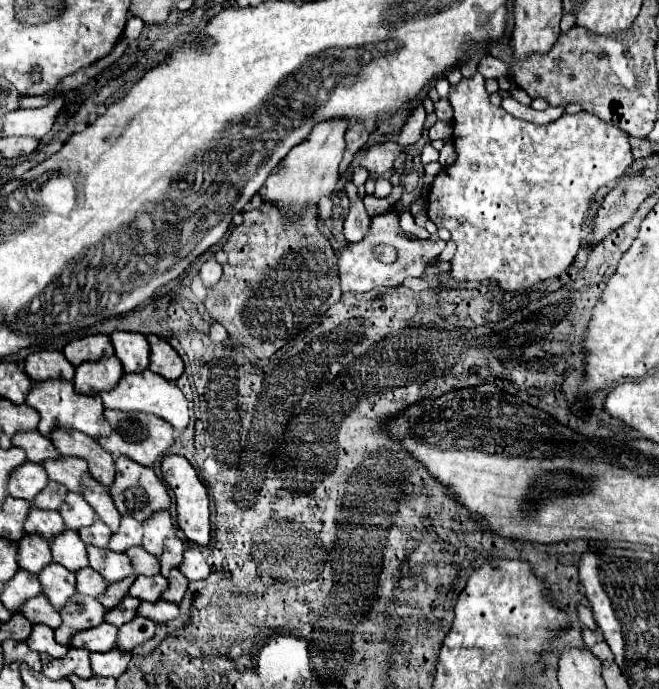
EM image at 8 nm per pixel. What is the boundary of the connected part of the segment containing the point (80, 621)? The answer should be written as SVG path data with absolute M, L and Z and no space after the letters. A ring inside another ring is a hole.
M75 592L59 612L63 620L61 626L55 630L55 640L59 644L69 644L69 638L75 632L101 624L105 616L105 608L99 604L97 598L83 596L79 592Z

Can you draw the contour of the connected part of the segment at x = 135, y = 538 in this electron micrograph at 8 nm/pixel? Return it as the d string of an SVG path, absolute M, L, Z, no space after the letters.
M131 516L121 518L121 526L117 532L113 532L109 540L109 550L113 552L125 552L131 546L139 546L143 540L143 526L137 520L131 520Z

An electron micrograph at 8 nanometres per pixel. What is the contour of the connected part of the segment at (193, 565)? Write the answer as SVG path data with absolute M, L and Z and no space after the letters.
M187 548L183 554L183 564L179 566L179 570L183 572L183 576L187 576L189 580L205 580L211 574L209 564L205 562L203 554L199 548Z

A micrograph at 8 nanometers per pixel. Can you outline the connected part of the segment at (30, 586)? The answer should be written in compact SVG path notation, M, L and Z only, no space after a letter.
M19 568L15 572L15 576L9 582L5 582L1 602L11 612L17 612L19 604L23 604L23 600L29 600L31 596L37 596L37 594L41 594L41 584L39 584L37 576Z

